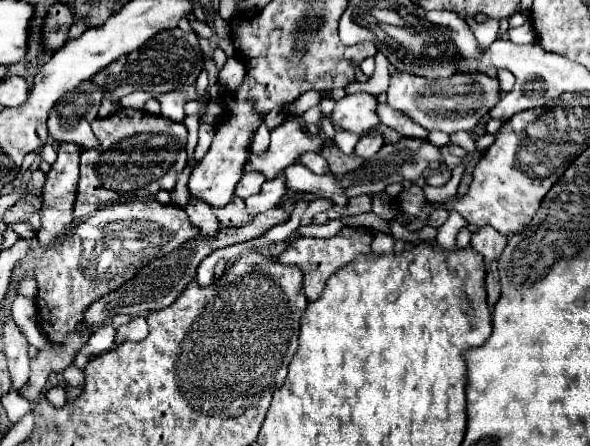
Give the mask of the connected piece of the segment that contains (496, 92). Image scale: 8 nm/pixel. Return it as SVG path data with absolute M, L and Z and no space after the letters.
M394 70L390 74L388 88L388 104L414 122L418 122L426 130L442 130L446 134L454 132L470 132L478 120L488 114L496 102L500 100L500 84L498 78L490 78L486 73L467 72L452 74L450 78L430 80L426 76L414 76L410 72Z

